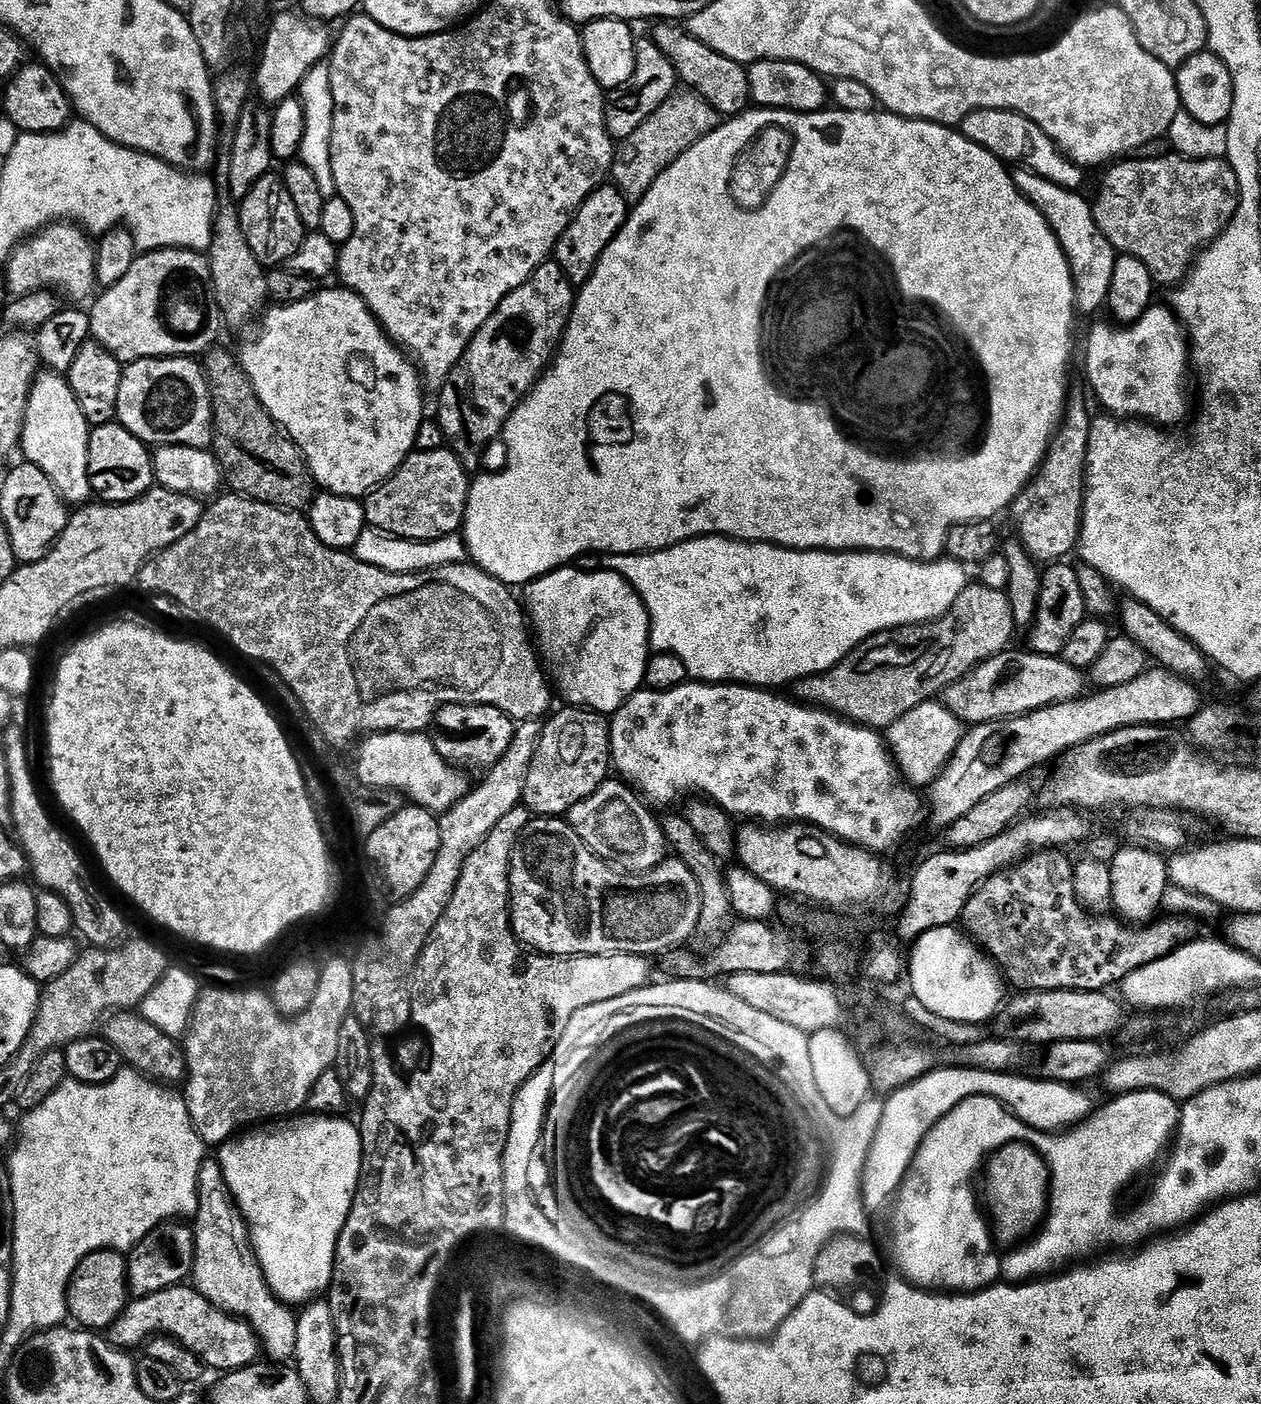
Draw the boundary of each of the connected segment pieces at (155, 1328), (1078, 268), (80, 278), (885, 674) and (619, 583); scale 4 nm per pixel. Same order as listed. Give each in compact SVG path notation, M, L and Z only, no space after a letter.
M177 1286L158 1290L158 1294L137 1296L131 1302L133 1304L113 1322L112 1329L106 1332L108 1343L114 1348L133 1350L140 1343L141 1347L159 1334L161 1337L177 1340L183 1348L194 1353L201 1364L209 1369L217 1368L217 1373L220 1374L249 1368L261 1359L262 1343L248 1322L222 1308L216 1308L195 1287Z
M1032 172L1032 196L1028 200L1042 214L1056 236L1064 257L1068 259L1072 284L1076 287L1077 309L1081 313L1096 312L1107 305L1118 253L1104 237L1102 230L1098 230L1092 204L1084 201L1080 195L1079 191L1058 186L1037 172Z
M72 222L49 224L35 236L17 244L12 257L6 262L11 295L19 298L32 292L49 292L61 297L64 295L68 300L91 301L98 288L96 251L93 237L83 227Z
M976 586L976 588L966 589L964 593L959 593L955 601L960 603L960 608L964 608L964 612L968 612L968 616L960 616L960 624L952 624L956 632L952 632L952 644L948 644L948 648L940 652L940 660L932 660L932 664L928 664L928 660L924 660L924 652L920 652L920 660L916 660L916 652L912 652L912 664L908 663L908 668L900 668L900 656L896 656L896 644L890 642L882 645L881 648L863 653L868 660L868 668L864 668L864 664L858 663L856 658L849 658L837 664L828 673L799 681L798 689L800 688L801 694L805 696L801 697L851 723L873 730L887 730L894 722L910 714L910 710L929 703L933 698L939 697L936 695L940 691L941 695L953 685L959 684L969 673L980 668L988 660L993 660L1001 653L1009 651L1011 644L1008 643L1011 642L1012 634L1017 631L1017 628L1012 617L1011 603L1004 592L995 592L991 588Z
M565 566L557 568L554 572L548 572L544 576L539 576L531 584L527 585L523 592L522 604L526 609L531 631L534 633L535 643L538 645L538 655L547 675L554 681L555 691L557 693L560 691L568 699L567 703L569 705L601 714L614 714L632 695L641 691L650 655L650 621L642 598L632 589L632 585L627 580L623 580L617 572L611 570L605 570L605 572L579 572L576 566Z

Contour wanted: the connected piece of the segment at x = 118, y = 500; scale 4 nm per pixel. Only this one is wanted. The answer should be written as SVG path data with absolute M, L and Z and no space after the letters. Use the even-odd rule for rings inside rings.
M119 422L91 429L88 437L88 473L93 493L106 504L129 504L152 491L156 484L156 466L149 445L143 444Z

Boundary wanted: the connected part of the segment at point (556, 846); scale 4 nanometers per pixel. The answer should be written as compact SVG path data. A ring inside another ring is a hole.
M536 818L531 821L530 828L531 831L517 843L512 854L510 877L510 928L516 939L529 949L557 958L613 956L616 952L660 958L676 949L683 949L688 944L687 940L697 935L703 898L698 879L683 859L668 858L649 872L629 874L595 856L586 842L574 834L567 819ZM542 883L548 887L539 893L540 896L548 896L548 904L544 904L544 908L536 904L536 888L540 888Z

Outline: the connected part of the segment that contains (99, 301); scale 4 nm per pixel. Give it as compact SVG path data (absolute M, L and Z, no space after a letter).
M160 248L156 252L137 255L126 278L103 289L95 297L95 304L96 309L91 309L90 312L91 339L106 346L106 350L110 350L110 354L114 354L114 358L118 358L124 366L133 364L135 360L203 357L219 345L216 343L220 340L220 331L226 327L214 290L209 257L198 252L189 252L186 248Z

